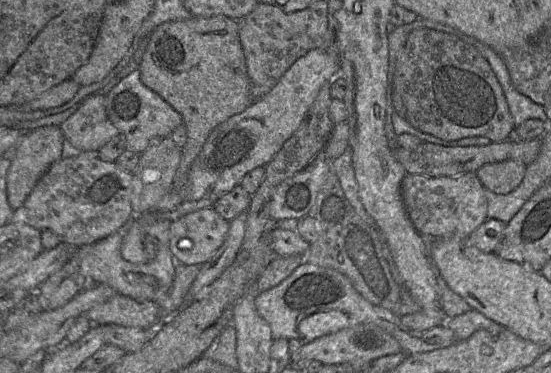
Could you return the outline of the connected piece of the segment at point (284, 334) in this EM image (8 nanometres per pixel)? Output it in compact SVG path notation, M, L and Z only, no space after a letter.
M306 262L298 266L281 283L258 294L255 306L259 315L270 326L273 340L296 339L304 345L359 323L373 323L390 333L406 354L430 352L451 346L458 341L445 323L423 331L405 327L398 315L367 301L339 271Z

